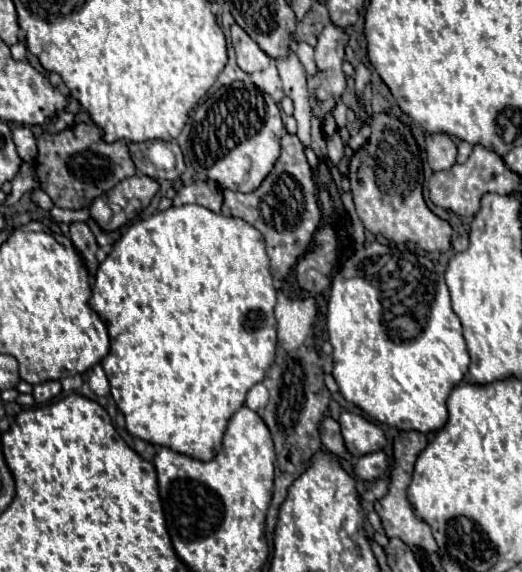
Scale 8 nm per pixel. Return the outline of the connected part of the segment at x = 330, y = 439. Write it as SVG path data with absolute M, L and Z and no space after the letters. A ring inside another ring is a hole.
M327 416L321 426L319 426L319 434L321 434L321 442L323 446L333 452L335 456L339 458L345 458L345 460L351 460L351 456L347 454L345 446L343 446L343 438L341 438L341 432L339 432L339 422L333 420L331 416Z

